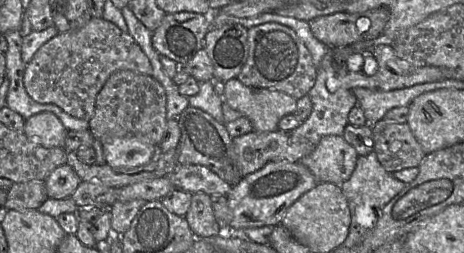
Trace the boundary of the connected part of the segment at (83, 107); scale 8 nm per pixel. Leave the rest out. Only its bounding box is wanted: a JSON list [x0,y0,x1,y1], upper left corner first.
[23,17,152,121]

